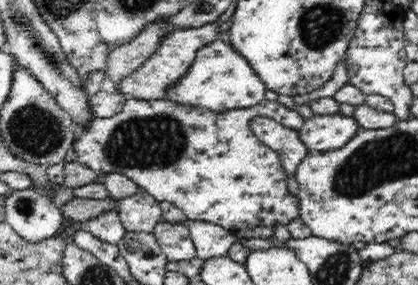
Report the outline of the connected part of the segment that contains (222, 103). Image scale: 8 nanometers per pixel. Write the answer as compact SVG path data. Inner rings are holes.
M216 39L203 47L192 62L188 72L176 80L162 96L174 103L204 108L208 111L224 112L230 109L250 108L264 100L266 85L254 74L250 63L235 51L228 42Z

